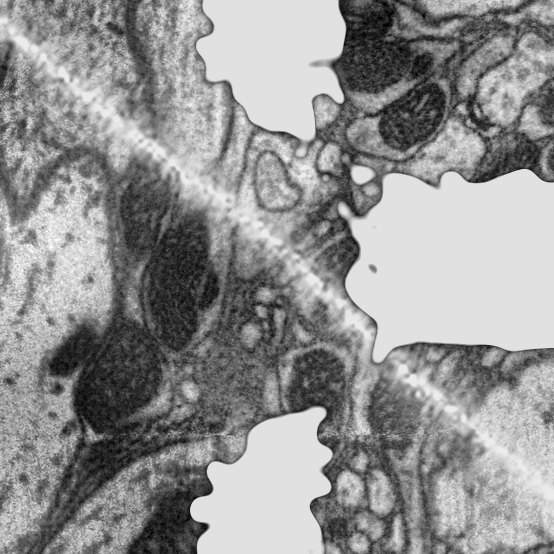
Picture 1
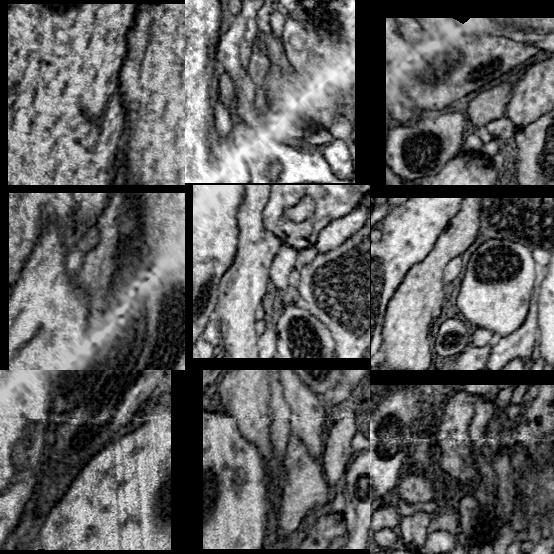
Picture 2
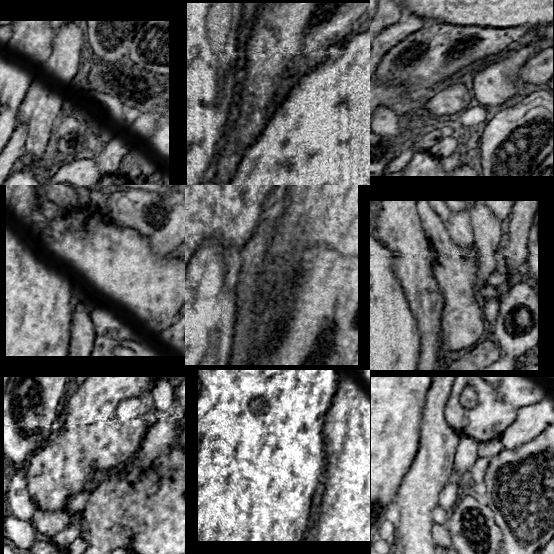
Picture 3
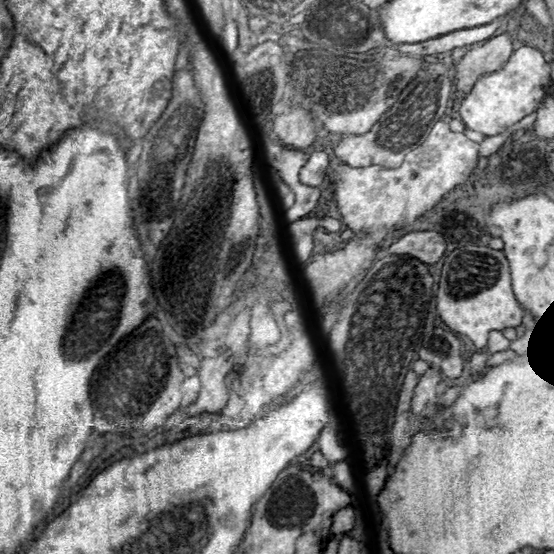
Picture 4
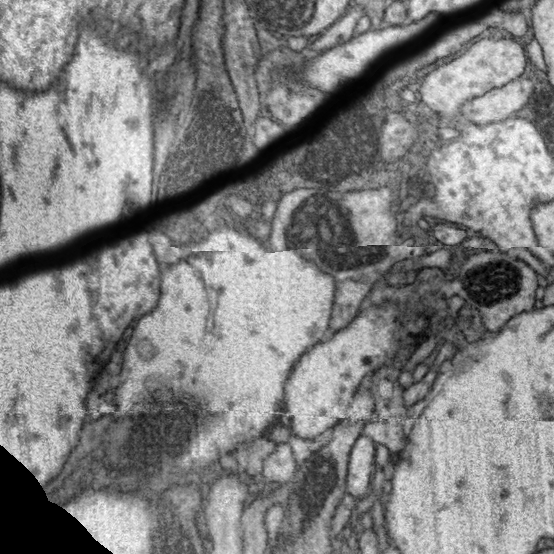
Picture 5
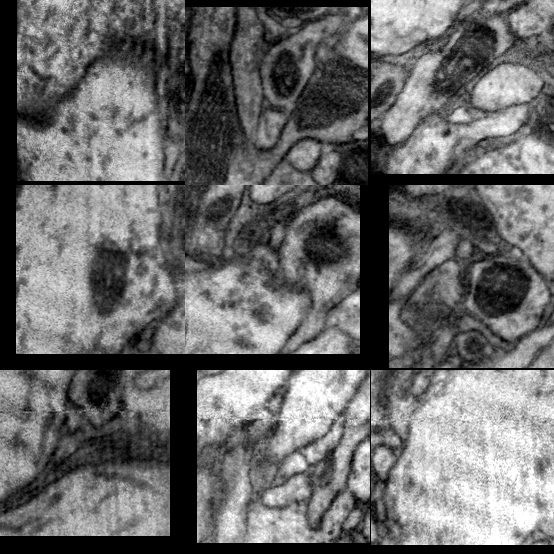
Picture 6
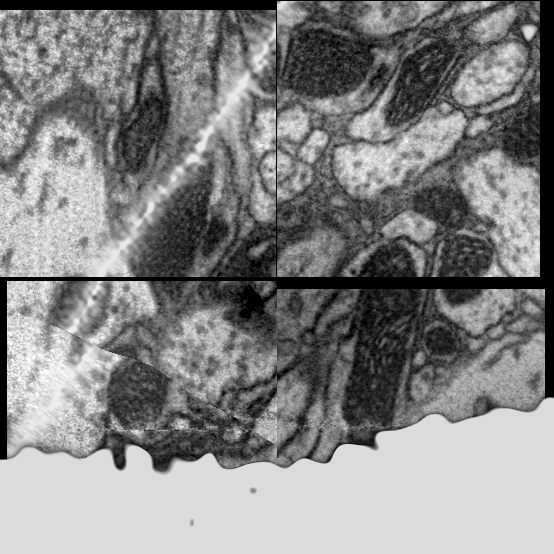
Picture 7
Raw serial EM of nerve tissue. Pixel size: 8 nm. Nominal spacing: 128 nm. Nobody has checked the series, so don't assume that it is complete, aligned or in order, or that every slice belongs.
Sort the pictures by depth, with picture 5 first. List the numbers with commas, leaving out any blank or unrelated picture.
5, 6, 7, 4, 1, 2, 3

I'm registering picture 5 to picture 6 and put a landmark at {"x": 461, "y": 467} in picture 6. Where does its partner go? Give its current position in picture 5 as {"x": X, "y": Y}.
{"x": 470, "y": 468}

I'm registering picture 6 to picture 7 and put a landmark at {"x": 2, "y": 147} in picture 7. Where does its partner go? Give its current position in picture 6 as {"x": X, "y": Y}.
{"x": 41, "y": 130}

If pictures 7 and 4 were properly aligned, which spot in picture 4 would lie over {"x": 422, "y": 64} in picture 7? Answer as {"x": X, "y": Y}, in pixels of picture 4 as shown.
{"x": 424, "y": 85}

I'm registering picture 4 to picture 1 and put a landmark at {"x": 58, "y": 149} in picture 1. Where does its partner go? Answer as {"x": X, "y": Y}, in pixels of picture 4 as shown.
{"x": 62, "y": 140}

